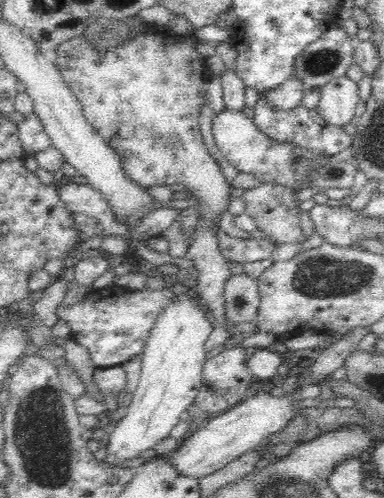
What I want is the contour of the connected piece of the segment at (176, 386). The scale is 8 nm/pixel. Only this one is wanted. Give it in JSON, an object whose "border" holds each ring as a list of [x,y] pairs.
{"border":[[[173,294],[170,304],[162,310],[162,314],[156,318],[156,324],[152,327],[151,336],[148,338],[144,352],[140,355],[141,376],[134,390],[131,406],[126,410],[126,416],[118,420],[114,431],[106,436],[107,460],[104,462],[112,467],[120,467],[125,460],[136,458],[140,455],[151,455],[151,448],[161,440],[169,437],[170,431],[181,420],[182,414],[188,410],[194,398],[202,386],[202,368],[206,359],[205,343],[214,334],[213,323],[207,315],[207,311],[194,298],[192,294]]]}

